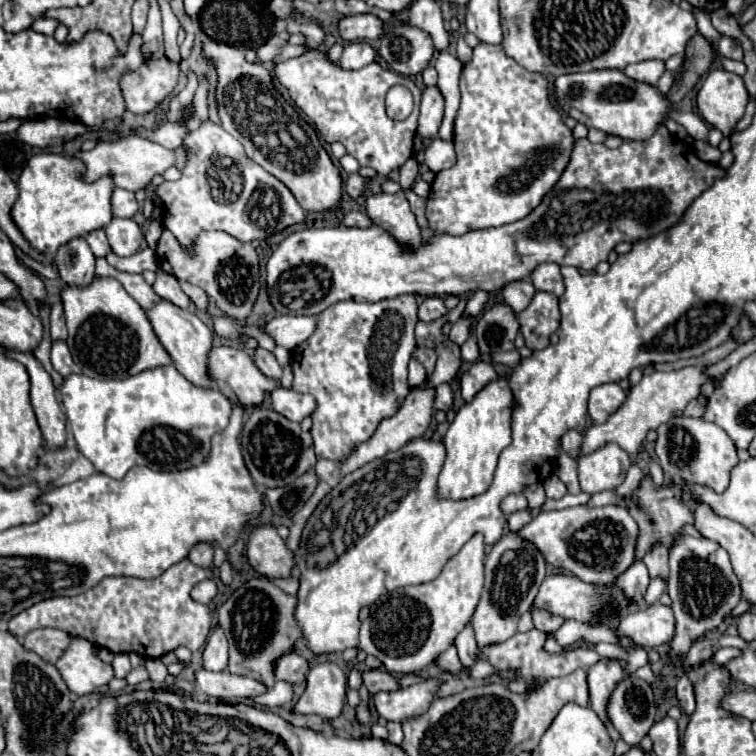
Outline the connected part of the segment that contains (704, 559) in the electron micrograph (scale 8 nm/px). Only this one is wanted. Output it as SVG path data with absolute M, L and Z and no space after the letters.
M675 534L673 536L673 542L671 542L671 548L669 548L669 596L673 600L671 608L675 612L675 620L677 620L677 632L675 632L675 638L671 642L671 648L677 656L683 656L689 652L691 644L705 636L709 630L715 630L723 618L739 604L741 600L741 588L739 588L739 580L731 568L731 562L729 562L729 554L717 544L717 542L711 542L707 538L693 538L689 534Z

